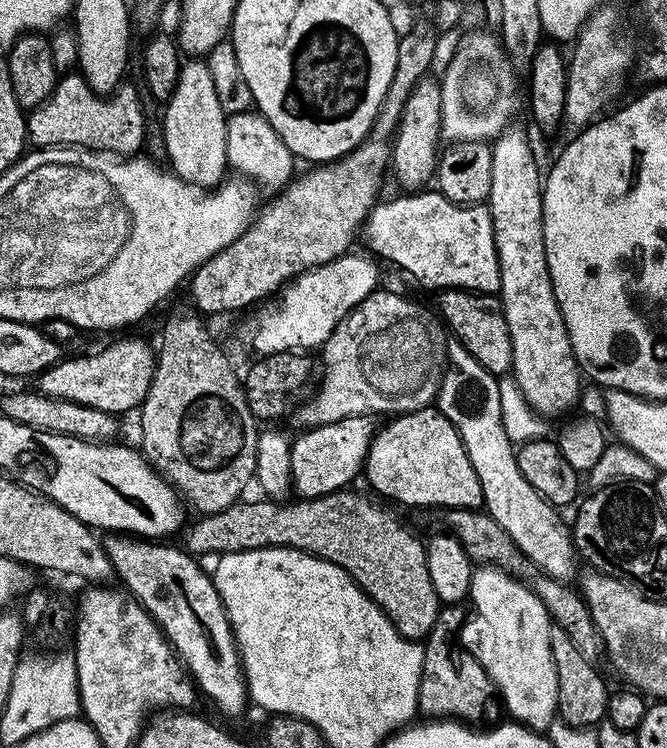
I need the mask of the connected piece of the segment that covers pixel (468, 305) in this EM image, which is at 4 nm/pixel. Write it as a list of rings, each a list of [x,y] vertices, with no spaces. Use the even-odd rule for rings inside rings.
[[[445,288],[439,293],[435,311],[455,339],[487,372],[500,378],[512,368],[514,333],[504,317],[504,305],[495,295],[463,288]]]

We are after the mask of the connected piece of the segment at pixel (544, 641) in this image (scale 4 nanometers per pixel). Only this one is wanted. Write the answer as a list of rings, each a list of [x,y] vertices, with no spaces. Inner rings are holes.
[[[480,566],[472,574],[470,604],[476,607],[476,613],[469,615],[458,639],[464,649],[486,670],[492,680],[493,689],[504,699],[513,721],[533,730],[547,730],[557,719],[558,674],[554,670],[554,658],[550,654],[550,630],[554,627],[542,602],[523,580],[517,580],[509,572],[500,568]]]

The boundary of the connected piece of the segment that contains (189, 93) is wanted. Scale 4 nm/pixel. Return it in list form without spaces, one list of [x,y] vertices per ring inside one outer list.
[[[192,58],[185,61],[179,72],[176,88],[163,107],[164,118],[160,135],[171,171],[186,182],[201,189],[217,187],[228,170],[226,159],[227,113],[224,112],[216,82],[204,64]]]

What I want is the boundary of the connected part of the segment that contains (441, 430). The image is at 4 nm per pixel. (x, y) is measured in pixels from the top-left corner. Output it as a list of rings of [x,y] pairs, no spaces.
[[[428,405],[416,410],[397,415],[394,420],[375,433],[364,465],[364,476],[369,484],[382,496],[406,506],[442,506],[441,508],[475,509],[476,496],[472,491],[478,486],[478,476],[470,463],[458,432],[440,409]]]

